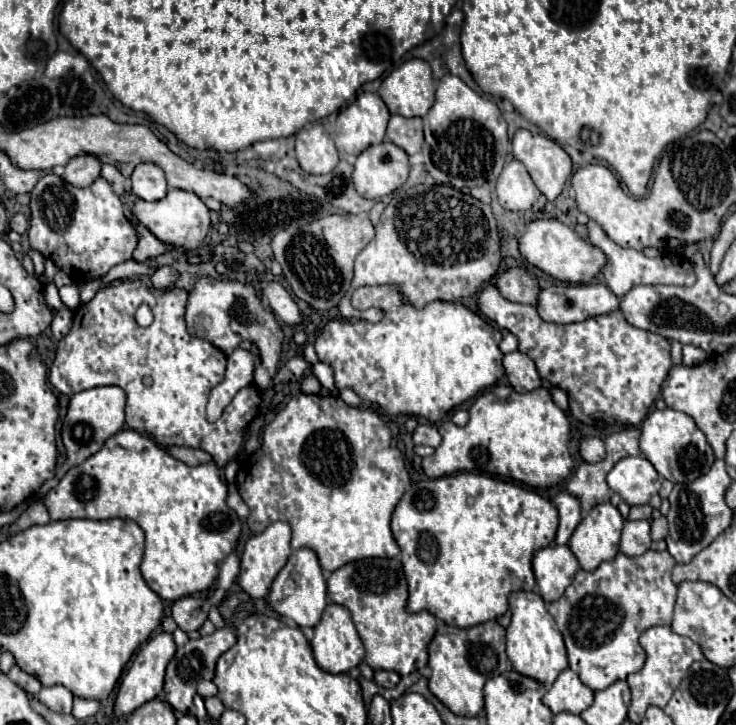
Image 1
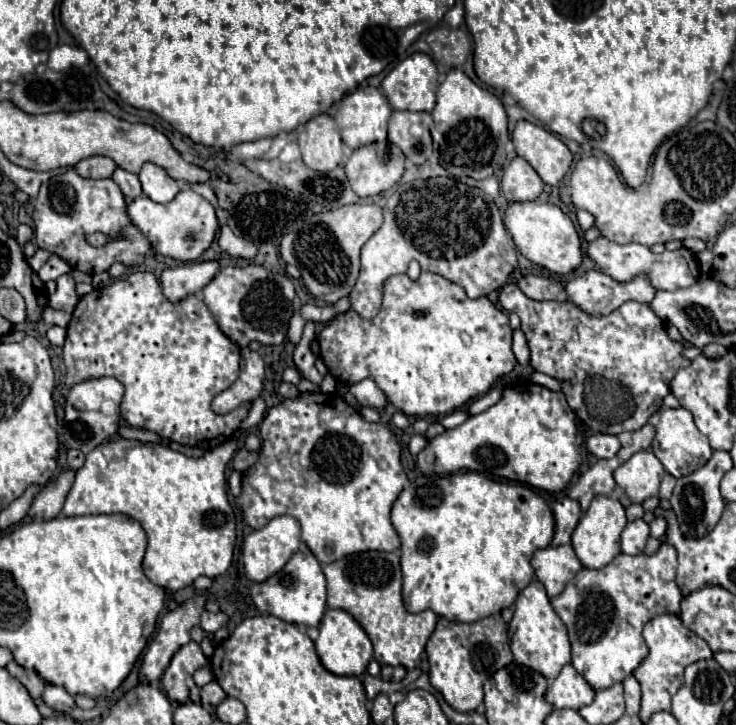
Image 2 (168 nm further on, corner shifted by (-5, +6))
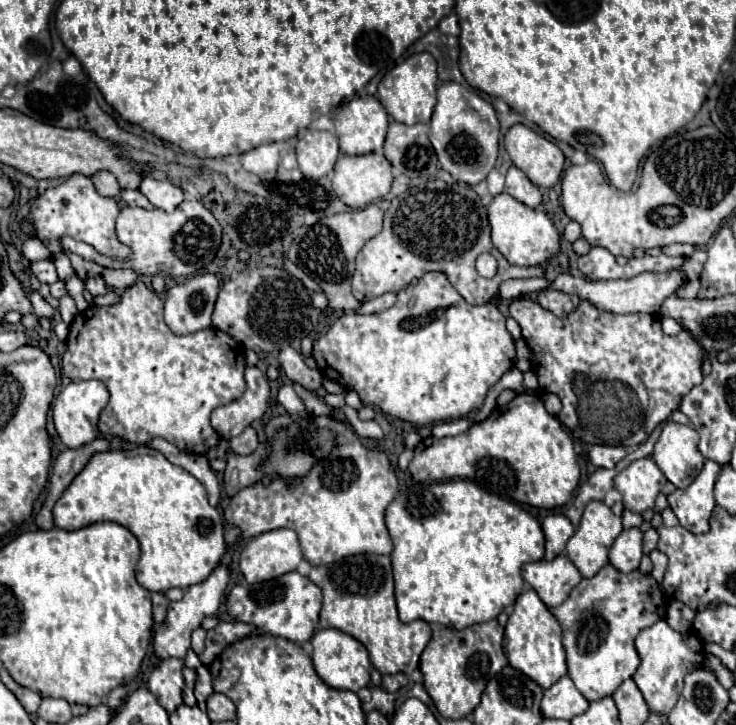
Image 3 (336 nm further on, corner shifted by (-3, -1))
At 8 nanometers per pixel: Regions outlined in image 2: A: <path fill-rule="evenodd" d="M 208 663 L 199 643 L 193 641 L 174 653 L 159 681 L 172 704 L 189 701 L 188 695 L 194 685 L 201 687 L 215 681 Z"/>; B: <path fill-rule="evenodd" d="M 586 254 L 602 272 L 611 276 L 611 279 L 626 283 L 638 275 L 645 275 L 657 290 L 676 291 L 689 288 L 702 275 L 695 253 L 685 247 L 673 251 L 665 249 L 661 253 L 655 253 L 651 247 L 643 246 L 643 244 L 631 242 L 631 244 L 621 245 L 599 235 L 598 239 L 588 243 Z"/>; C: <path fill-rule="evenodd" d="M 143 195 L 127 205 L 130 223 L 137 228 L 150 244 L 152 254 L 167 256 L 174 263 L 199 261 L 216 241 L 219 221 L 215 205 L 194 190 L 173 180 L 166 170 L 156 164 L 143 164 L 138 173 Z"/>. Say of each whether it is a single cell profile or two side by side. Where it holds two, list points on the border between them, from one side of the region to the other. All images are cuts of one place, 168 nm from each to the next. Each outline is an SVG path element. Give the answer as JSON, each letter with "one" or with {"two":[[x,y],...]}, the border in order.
{"A":{"two":[[207,664],[200,667],[192,675],[195,684]]},"B":"one","C":{"two":[[182,186],[177,194],[166,203],[160,203],[145,194],[143,195]]}}

